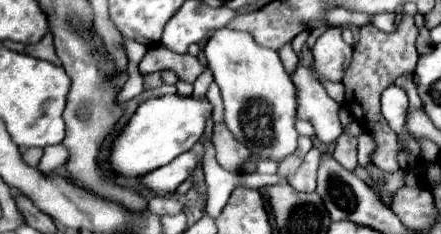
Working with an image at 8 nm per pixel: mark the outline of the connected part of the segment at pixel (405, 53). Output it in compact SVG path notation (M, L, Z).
M405 16L399 24L399 30L393 34L381 32L379 28L375 28L373 24L361 26L361 42L357 42L353 46L353 60L347 66L345 74L343 74L343 86L345 86L345 108L351 112L351 116L369 132L369 136L375 140L375 152L371 156L371 164L375 164L381 170L387 172L397 172L397 134L389 128L389 124L385 122L385 118L381 116L379 110L379 96L385 88L389 88L391 84L395 84L395 80L399 76L407 76L415 70L419 54L415 50L415 40L417 40L419 28L415 26L411 16Z

